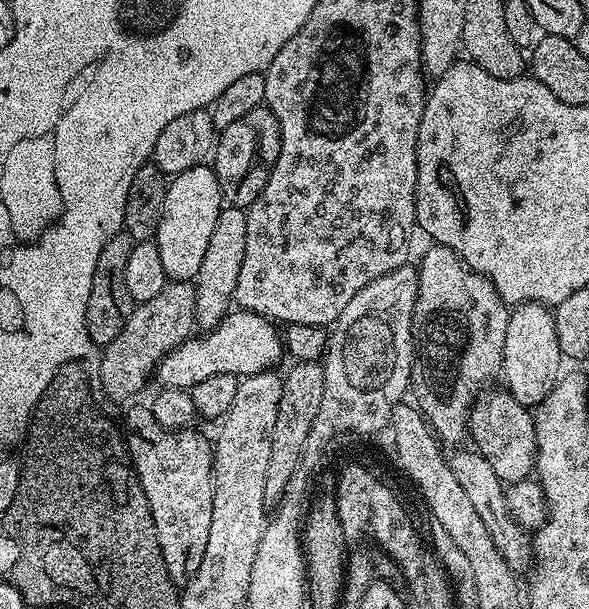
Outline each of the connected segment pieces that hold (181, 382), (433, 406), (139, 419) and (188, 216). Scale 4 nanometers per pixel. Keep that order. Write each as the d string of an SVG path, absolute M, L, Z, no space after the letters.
M243 310L229 311L217 322L215 328L211 329L201 340L190 338L186 343L179 344L174 351L168 355L159 368L156 369L154 376L159 383L166 388L183 388L191 390L198 382L202 382L206 378L210 378L210 374L234 374L238 377L253 376L259 372L266 372L277 367L280 356L285 355L284 341L282 332L273 321L266 316L259 316L253 312Z
M433 243L431 246L428 247L432 248L428 248L425 250L424 257L421 258L420 264L418 263L418 267L416 268L416 273L418 274L418 290L417 290L417 301L414 302L414 312L413 312L413 322L412 322L412 336L413 336L413 342L415 344L415 356L413 358L412 381L411 381L410 392L412 396L413 394L416 395L416 400L414 399L415 407L419 408L420 413L424 415L424 418L425 420L428 421L428 426L429 428L432 429L433 433L435 433L435 435L439 437L439 439L443 441L445 445L447 445L446 443L456 444L459 442L460 439L462 438L465 439L465 437L468 436L468 416L472 412L472 401L475 400L477 396L481 395L481 393L483 393L485 389L489 387L489 385L491 385L488 383L490 383L491 380L495 378L495 376L497 379L497 377L501 375L504 366L504 347L506 346L506 326L508 325L508 313L510 311L510 308L509 305L505 304L503 298L499 296L499 292L498 290L495 289L495 286L493 286L493 284L491 284L489 280L485 278L485 276L483 276L482 274L478 274L470 266L466 266L462 262L462 258L458 258L458 254L454 254L454 250L450 250L446 246L442 246L441 244L437 243Z
M148 406L130 409L124 420L124 432L128 435L126 451L152 511L158 546L166 562L166 570L177 586L187 584L198 566L202 566L202 554L206 554L206 541L210 539L210 518L214 514L214 444L209 437L207 440L192 431L162 427Z
M207 163L179 172L167 181L154 243L158 246L158 254L162 257L162 270L166 270L169 281L195 281L198 266L202 266L202 257L206 255L210 234L214 234L214 222L218 222L221 207L218 178Z

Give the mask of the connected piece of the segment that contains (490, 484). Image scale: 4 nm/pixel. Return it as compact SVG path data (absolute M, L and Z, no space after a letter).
M475 450L456 452L453 456L449 455L447 461L450 470L454 470L458 486L462 486L462 491L468 495L474 510L478 510L478 518L486 522L486 530L490 530L490 538L494 538L494 546L498 546L502 558L506 558L513 570L521 570L527 564L529 567L533 559L529 533L521 528L504 504L506 485L498 478L498 474L494 474L494 466L490 466L490 462L486 462L486 458L482 458L482 454Z

